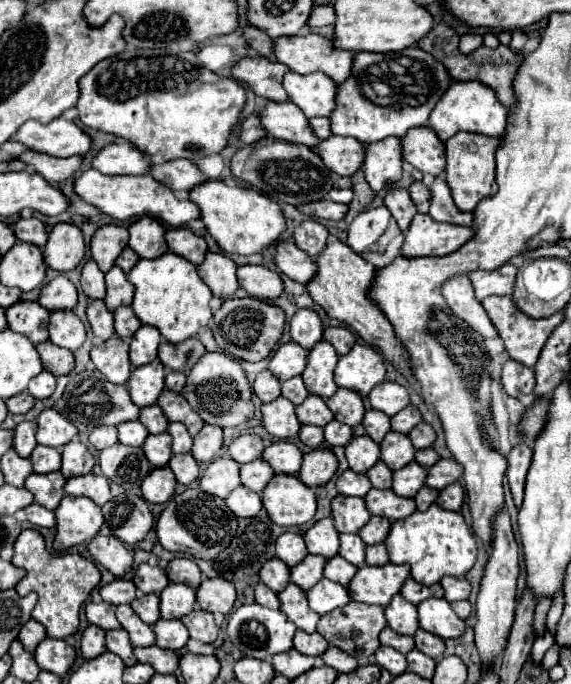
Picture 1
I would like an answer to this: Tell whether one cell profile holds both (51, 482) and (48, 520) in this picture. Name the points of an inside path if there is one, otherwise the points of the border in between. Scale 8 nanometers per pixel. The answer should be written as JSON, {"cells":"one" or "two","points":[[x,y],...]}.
{"cells":"two","points":[[35,502],[42,504],[44,507],[46,507],[46,509],[51,509],[52,511],[55,511]]}

